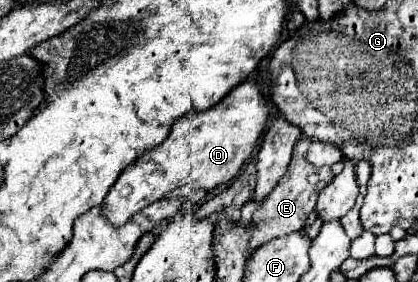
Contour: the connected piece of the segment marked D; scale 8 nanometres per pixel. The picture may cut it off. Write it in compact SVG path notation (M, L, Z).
M254 77L242 81L212 109L186 113L172 125L170 135L162 145L148 149L148 153L142 153L132 165L128 165L128 169L124 169L124 173L120 173L108 191L108 197L104 197L102 213L110 223L124 225L134 213L186 183L204 191L228 185L254 155L258 139L266 129L268 115L268 103Z

